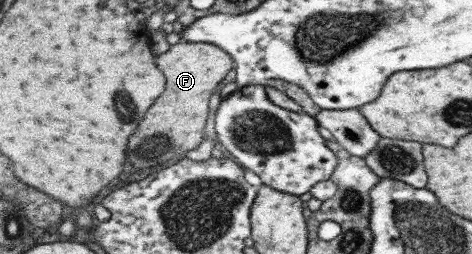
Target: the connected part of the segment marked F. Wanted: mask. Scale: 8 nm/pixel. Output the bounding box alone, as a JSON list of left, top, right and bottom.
[126,42,233,170]

